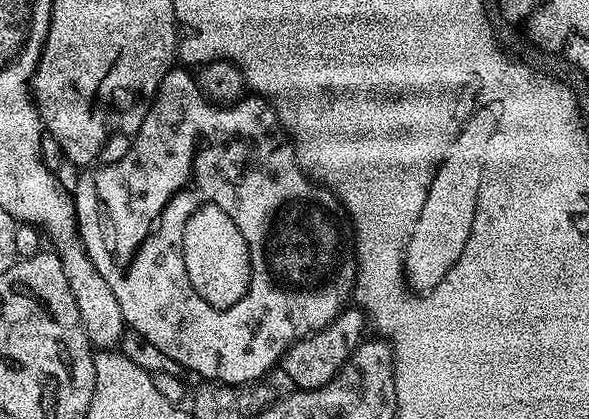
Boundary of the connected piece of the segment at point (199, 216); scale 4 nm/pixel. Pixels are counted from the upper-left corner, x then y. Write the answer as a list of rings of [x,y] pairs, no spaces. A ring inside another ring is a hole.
[[[205,201],[197,209],[181,211],[181,215],[193,215],[193,219],[189,219],[189,223],[185,223],[186,236],[184,240],[189,243],[187,245],[187,261],[189,269],[191,269],[193,283],[199,287],[199,291],[211,303],[232,305],[239,291],[237,278],[240,275],[242,278],[243,275],[242,264],[241,267],[237,264],[237,254],[242,254],[243,244],[235,216],[228,212],[218,211],[213,205],[215,203]]]

